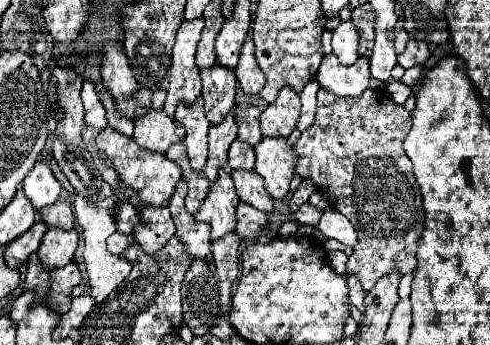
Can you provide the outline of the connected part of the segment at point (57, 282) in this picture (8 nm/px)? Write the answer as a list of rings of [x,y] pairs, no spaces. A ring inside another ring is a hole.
[[[71,261],[65,267],[53,269],[51,271],[51,293],[47,297],[49,307],[51,309],[55,307],[59,313],[65,313],[71,305],[71,299],[73,299],[71,291],[79,283],[81,283],[81,271],[75,261]]]

